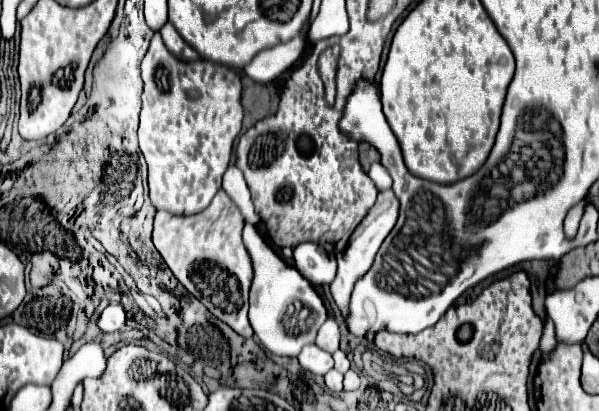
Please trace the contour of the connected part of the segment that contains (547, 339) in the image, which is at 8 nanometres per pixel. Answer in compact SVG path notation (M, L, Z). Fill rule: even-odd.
M546 315L544 331L542 331L542 339L540 339L540 361L538 363L544 363L546 361L546 355L550 355L556 349L556 345L558 345L558 341L556 341L556 335L554 335L554 323Z

